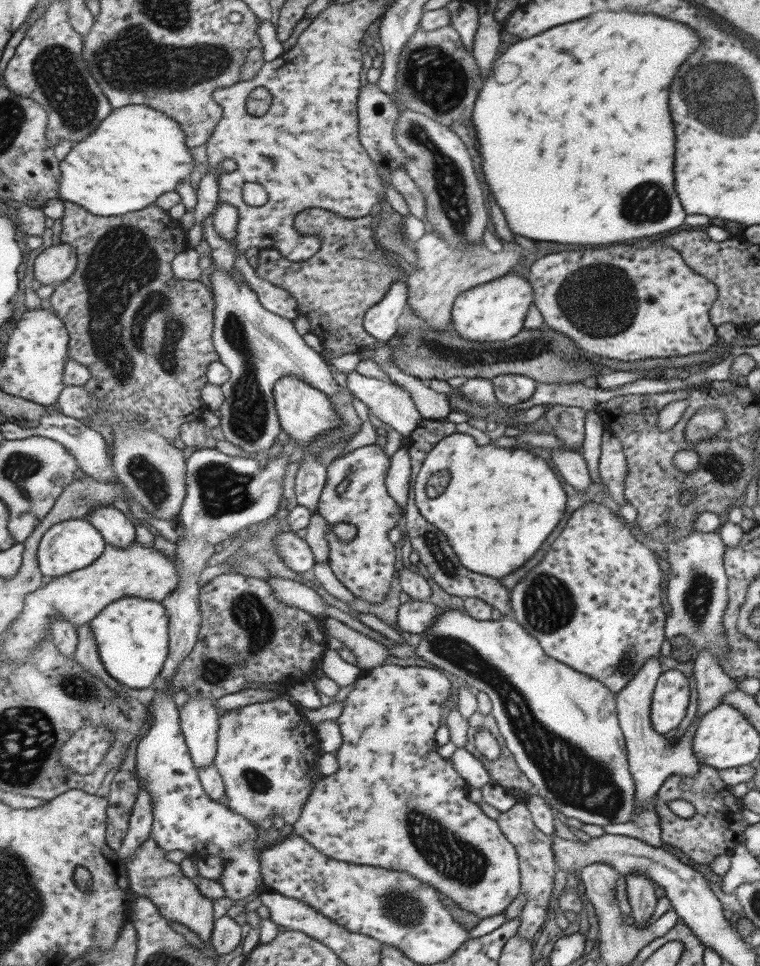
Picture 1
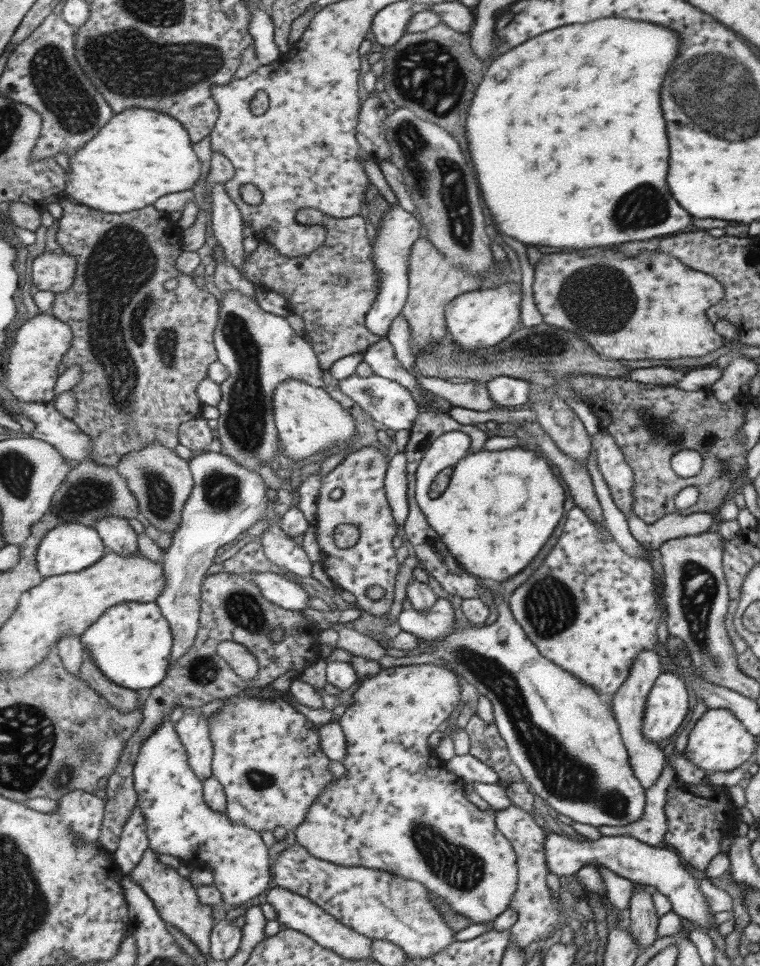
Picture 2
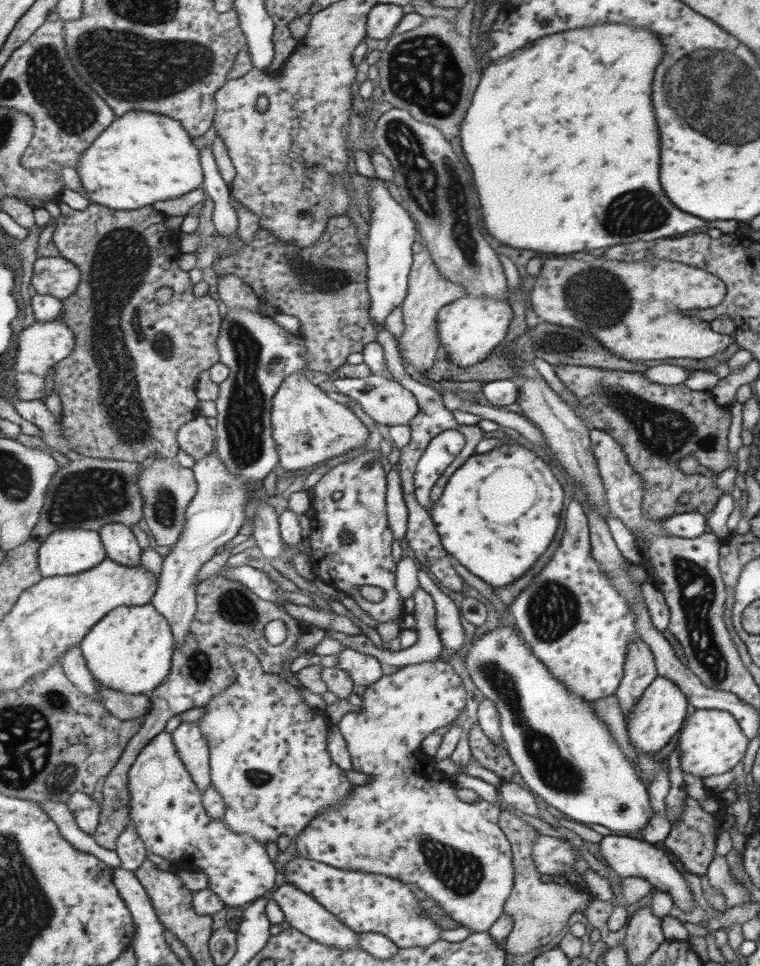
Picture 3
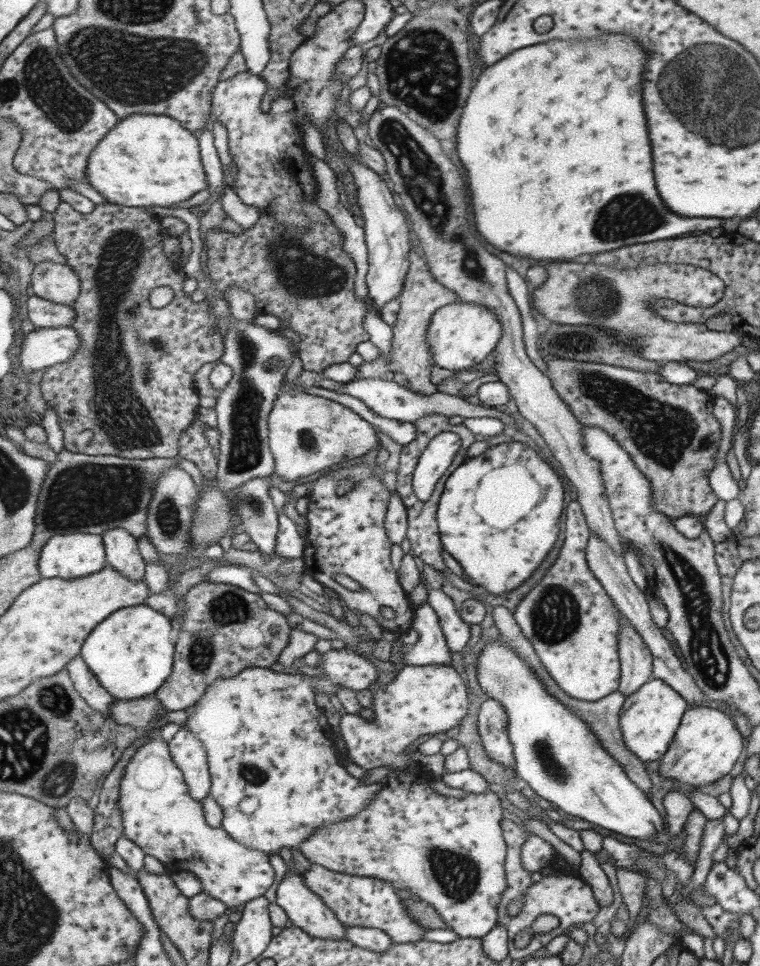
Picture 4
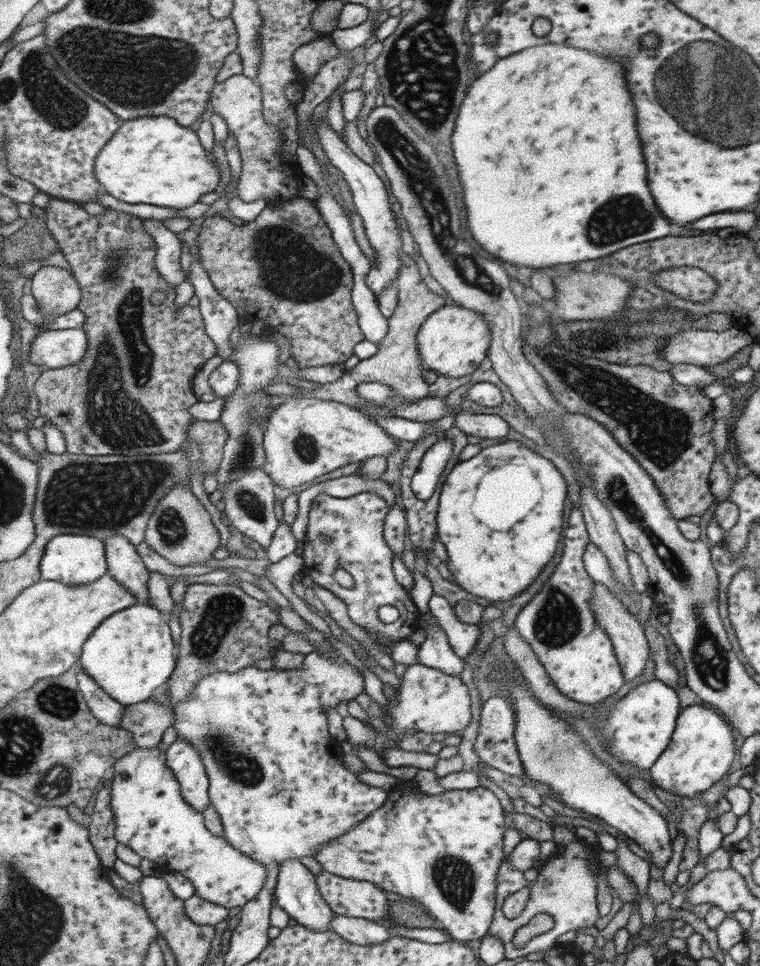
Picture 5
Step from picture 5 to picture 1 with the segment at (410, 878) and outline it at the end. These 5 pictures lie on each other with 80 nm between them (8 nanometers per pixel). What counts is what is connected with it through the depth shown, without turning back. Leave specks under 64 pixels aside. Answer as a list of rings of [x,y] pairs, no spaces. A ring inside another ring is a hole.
[[[389,664],[366,670],[347,696],[342,714],[336,719],[344,736],[343,744],[336,754],[340,769],[331,776],[323,776],[315,784],[317,788],[310,796],[308,804],[305,805],[300,820],[293,826],[293,831],[329,858],[413,874],[415,878],[429,882],[431,886],[446,894],[462,913],[472,912],[477,918],[482,919],[503,912],[517,896],[519,892],[517,854],[513,846],[499,831],[495,820],[487,817],[479,809],[478,804],[469,800],[467,796],[469,796],[470,786],[467,780],[457,772],[452,757],[442,758],[437,752],[439,745],[436,741],[436,732],[442,727],[443,706],[451,700],[451,696],[453,696],[453,682],[439,668]]]

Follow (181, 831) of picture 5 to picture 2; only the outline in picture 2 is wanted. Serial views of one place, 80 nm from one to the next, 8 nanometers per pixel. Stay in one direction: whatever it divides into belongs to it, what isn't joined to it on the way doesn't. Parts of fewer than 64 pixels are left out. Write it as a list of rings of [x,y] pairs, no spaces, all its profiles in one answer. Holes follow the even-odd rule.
[[[169,717],[141,747],[134,777],[139,795],[136,804],[144,810],[144,817],[147,818],[150,848],[158,854],[169,854],[191,865],[210,866],[214,877],[213,884],[222,892],[223,901],[233,906],[255,903],[257,896],[269,888],[273,880],[271,858],[267,844],[261,838],[261,832],[240,822],[233,822],[226,812],[212,809],[204,798],[204,783],[192,769],[188,750]]]

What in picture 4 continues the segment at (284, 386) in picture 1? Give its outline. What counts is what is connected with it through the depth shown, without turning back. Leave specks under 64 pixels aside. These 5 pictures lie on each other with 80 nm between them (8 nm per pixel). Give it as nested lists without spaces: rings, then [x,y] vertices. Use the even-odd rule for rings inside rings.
[[[295,354],[293,360],[290,358],[289,370],[285,374],[286,384],[291,387],[281,390],[268,420],[270,446],[276,457],[275,472],[289,482],[309,478],[339,462],[358,459],[375,450],[381,442],[381,432],[352,408],[336,400],[311,394],[307,387],[300,386],[297,376],[302,369],[302,361]]]

